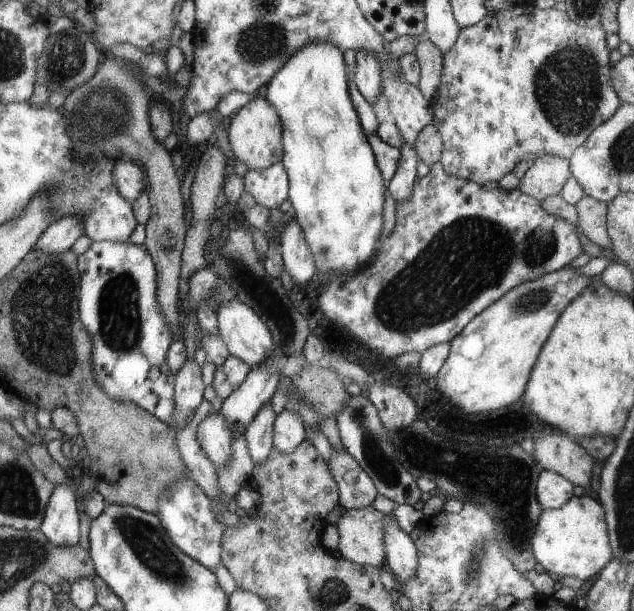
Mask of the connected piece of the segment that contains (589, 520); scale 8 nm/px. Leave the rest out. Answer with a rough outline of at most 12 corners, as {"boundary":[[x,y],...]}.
{"boundary":[[542,509],[531,546],[549,574],[587,580],[614,558],[606,510]]}

